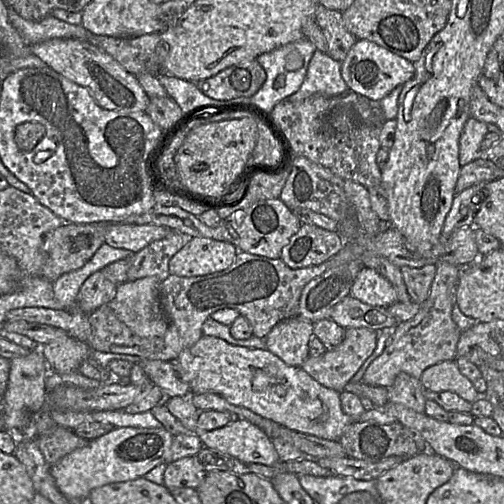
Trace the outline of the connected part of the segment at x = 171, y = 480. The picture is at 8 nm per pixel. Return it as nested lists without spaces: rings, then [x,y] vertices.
[[[196,455],[184,457],[167,464],[163,477],[163,485],[167,489],[197,489],[204,480],[206,473],[207,472],[199,464]]]

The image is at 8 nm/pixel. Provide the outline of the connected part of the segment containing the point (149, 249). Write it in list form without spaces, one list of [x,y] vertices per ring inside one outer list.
[[[171,231],[165,238],[154,241],[125,258],[129,261],[127,280],[134,281],[151,276],[157,277],[160,281],[165,280],[170,275],[171,258],[185,243],[185,235]]]

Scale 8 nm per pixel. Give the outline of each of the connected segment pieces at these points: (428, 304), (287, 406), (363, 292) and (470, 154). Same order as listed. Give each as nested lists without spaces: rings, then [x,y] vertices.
[[[447,262],[437,263],[436,268],[428,298],[420,304],[419,312],[412,319],[398,323],[390,337],[390,344],[366,370],[363,383],[388,388],[401,372],[420,379],[426,368],[457,358],[456,349],[462,332],[452,319],[452,309],[461,268]]]
[[[202,335],[193,346],[179,355],[176,362],[182,368],[192,394],[218,394],[230,404],[249,409],[255,414],[290,430],[313,435],[318,438],[338,441],[344,431],[356,422],[366,422],[369,420],[380,424],[396,422],[392,415],[381,411],[381,408],[365,411],[358,418],[345,414],[341,408],[340,392],[324,387],[309,376],[301,367],[285,364],[279,357],[267,349],[235,346],[217,337]]]
[[[363,267],[350,290],[350,295],[371,306],[387,308],[398,301],[392,284],[376,270]]]
[[[473,117],[468,118],[459,139],[459,164],[462,166],[484,156],[481,143],[488,129],[496,125],[486,124]]]

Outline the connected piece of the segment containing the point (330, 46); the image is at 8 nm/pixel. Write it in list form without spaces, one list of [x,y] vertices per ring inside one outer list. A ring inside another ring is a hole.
[[[319,7],[314,18],[327,42],[327,54],[342,62],[357,41],[346,29],[342,12]]]

